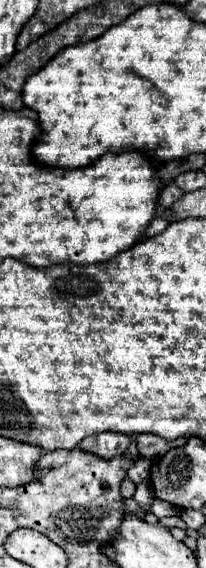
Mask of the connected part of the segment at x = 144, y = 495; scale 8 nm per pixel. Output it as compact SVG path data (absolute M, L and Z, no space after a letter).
M145 480L136 486L135 502L145 510L149 512L149 504L151 504L151 498L154 498L154 493L149 480Z

